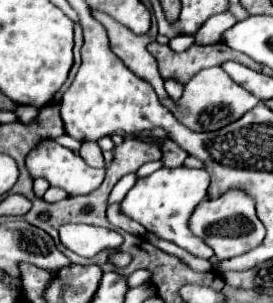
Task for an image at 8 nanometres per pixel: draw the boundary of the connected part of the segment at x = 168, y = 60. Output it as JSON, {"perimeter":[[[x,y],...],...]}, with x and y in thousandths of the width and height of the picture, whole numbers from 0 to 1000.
{"perimeter":[[[549,142],[542,168],[571,188],[579,221],[586,221],[586,248],[601,261],[637,254],[667,274],[689,274],[725,234],[718,221],[777,221],[777,208],[821,208],[835,195],[806,195],[806,201],[762,201],[762,195],[725,195],[725,201],[696,201],[681,195],[681,175],[637,175],[615,149],[586,149],[586,142]]]}

